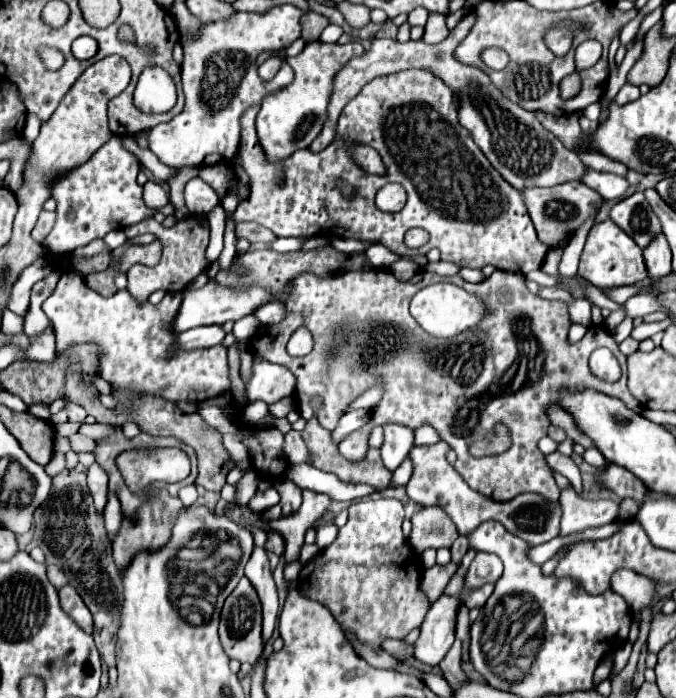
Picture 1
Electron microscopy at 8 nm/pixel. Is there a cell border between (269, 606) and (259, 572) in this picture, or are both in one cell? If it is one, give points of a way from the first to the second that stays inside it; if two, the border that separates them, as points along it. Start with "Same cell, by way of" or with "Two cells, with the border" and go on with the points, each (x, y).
Same cell, by way of (261, 581)

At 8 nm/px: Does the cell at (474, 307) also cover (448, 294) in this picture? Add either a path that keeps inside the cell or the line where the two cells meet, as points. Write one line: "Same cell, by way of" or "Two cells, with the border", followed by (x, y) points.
Same cell, by way of (473, 315)

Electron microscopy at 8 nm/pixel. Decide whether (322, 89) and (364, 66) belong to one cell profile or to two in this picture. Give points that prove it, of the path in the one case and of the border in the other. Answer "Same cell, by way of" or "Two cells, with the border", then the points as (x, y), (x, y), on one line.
Two cells, with the border (309, 149), (310, 144), (320, 135), (325, 123), (328, 121), (328, 106), (330, 105), (336, 76), (350, 60), (359, 58), (367, 51)

